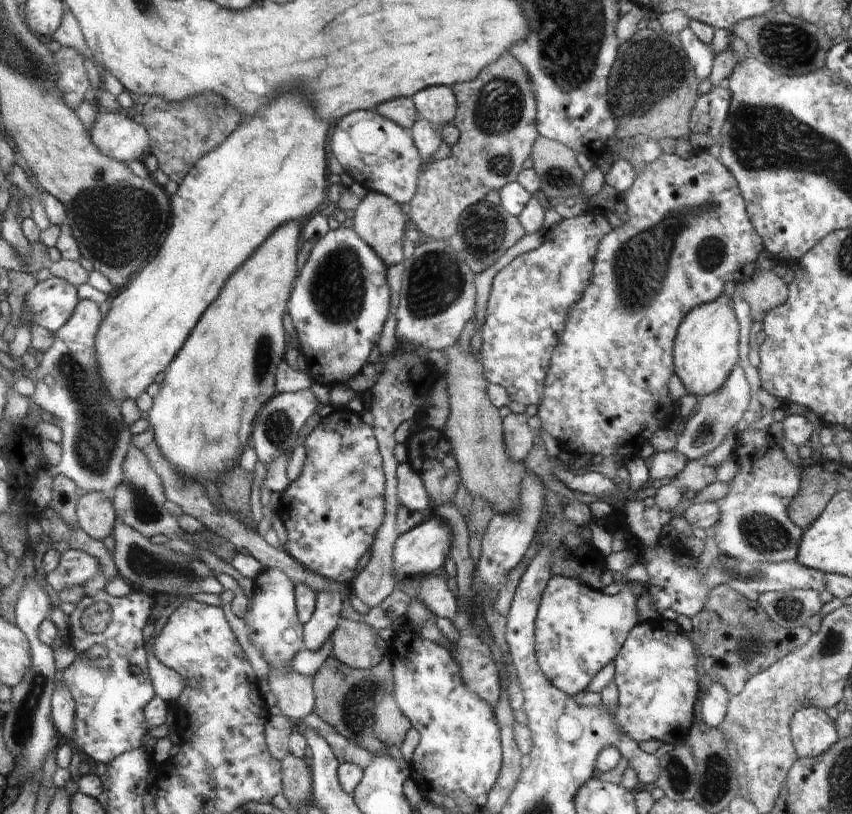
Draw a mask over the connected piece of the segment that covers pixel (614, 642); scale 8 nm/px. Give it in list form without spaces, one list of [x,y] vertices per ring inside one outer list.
[[[552,572],[550,580],[542,594],[541,605],[538,607],[536,620],[536,650],[542,674],[566,694],[574,695],[584,692],[592,678],[607,664],[613,663],[621,652],[622,645],[628,640],[636,619],[638,595],[633,591],[634,582],[625,583],[624,587],[614,596],[606,596],[574,574]]]

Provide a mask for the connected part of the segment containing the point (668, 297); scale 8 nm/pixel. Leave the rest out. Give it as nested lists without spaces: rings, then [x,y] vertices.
[[[694,151],[690,158],[681,158],[676,154],[663,152],[657,160],[647,163],[644,168],[638,170],[633,185],[623,193],[621,202],[626,204],[628,218],[602,238],[602,246],[596,248],[598,262],[594,262],[594,276],[590,280],[590,286],[582,294],[580,302],[570,306],[570,322],[566,322],[566,330],[562,332],[562,342],[558,342],[558,350],[554,350],[554,366],[550,366],[548,369],[543,394],[537,404],[537,416],[542,422],[542,430],[549,443],[548,446],[553,451],[565,450],[563,449],[565,444],[568,446],[574,444],[574,450],[577,452],[585,452],[584,454],[592,456],[600,454],[605,459],[617,456],[625,461],[637,460],[639,455],[636,450],[640,450],[640,446],[644,442],[644,434],[646,434],[646,442],[648,442],[650,434],[656,433],[656,428],[664,422],[664,418],[670,416],[670,414],[650,414],[650,412],[672,412],[674,410],[676,400],[669,394],[669,390],[666,390],[666,384],[668,384],[670,374],[674,372],[676,328],[679,327],[688,312],[697,306],[716,300],[722,294],[724,284],[728,284],[728,282],[738,284],[748,281],[756,272],[755,262],[763,250],[763,244],[761,235],[757,233],[756,227],[749,218],[744,195],[741,193],[737,179],[734,178],[725,163],[720,162],[708,151]]]

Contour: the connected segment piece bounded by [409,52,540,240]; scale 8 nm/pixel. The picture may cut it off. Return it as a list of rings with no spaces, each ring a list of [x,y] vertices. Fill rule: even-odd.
[[[509,52],[502,54],[498,62],[490,64],[474,80],[454,84],[452,89],[457,97],[457,114],[448,124],[456,126],[460,138],[451,146],[451,154],[439,161],[431,160],[422,167],[417,182],[416,194],[410,203],[410,219],[419,232],[438,240],[448,240],[457,234],[462,213],[478,201],[484,200],[492,190],[500,190],[514,182],[521,174],[526,158],[531,156],[534,142],[540,135],[537,131],[537,99],[534,98],[532,82],[526,74],[526,68]]]

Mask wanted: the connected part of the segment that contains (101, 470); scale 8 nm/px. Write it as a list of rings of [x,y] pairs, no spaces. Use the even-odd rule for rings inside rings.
[[[82,298],[74,317],[55,334],[56,340],[41,362],[37,371],[37,392],[32,401],[60,421],[59,426],[63,432],[61,443],[63,454],[59,464],[53,468],[53,472],[71,478],[76,486],[84,489],[86,493],[99,491],[114,498],[116,490],[124,481],[123,467],[134,448],[135,435],[132,434],[125,412],[122,411],[122,402],[110,395],[103,379],[101,362],[97,355],[97,336],[104,322],[100,306],[96,302]]]

